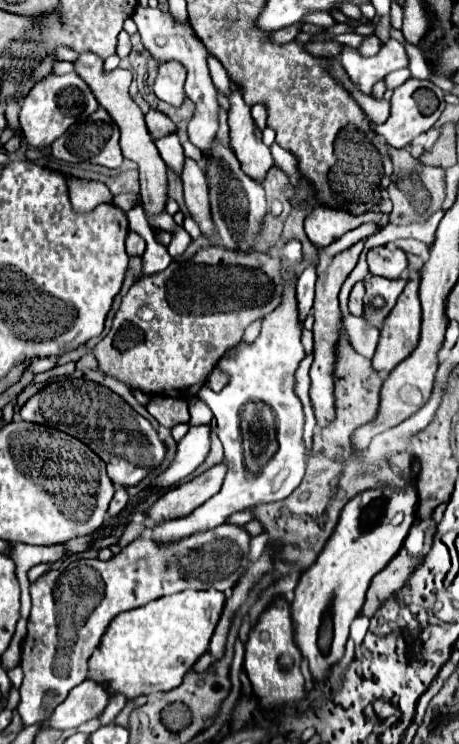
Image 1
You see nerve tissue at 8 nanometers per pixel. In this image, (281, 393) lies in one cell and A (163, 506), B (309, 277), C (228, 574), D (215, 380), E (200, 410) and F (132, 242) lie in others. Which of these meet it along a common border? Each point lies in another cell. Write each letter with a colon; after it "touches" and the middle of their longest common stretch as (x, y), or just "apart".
A: touches (203, 502)
B: touches (296, 303)
C: touches (186, 537)
D: touches (225, 386)
E: touches (207, 405)
F: apart

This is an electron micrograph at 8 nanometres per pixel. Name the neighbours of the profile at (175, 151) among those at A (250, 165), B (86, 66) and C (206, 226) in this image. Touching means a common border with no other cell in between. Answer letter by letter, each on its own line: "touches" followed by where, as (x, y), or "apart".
A: apart
B: touches (160, 155)
C: touches (184, 166)

